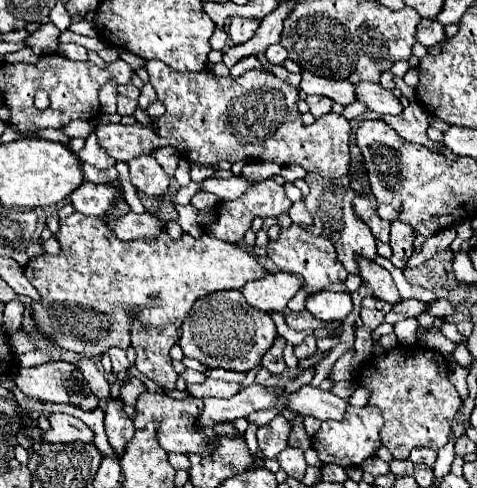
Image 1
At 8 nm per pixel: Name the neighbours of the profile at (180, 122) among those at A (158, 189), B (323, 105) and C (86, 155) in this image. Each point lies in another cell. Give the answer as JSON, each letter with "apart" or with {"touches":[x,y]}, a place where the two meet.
{"A":{"touches":[138,155]},"B":{"touches":[323,114]},"C":{"touches":[103,149]}}

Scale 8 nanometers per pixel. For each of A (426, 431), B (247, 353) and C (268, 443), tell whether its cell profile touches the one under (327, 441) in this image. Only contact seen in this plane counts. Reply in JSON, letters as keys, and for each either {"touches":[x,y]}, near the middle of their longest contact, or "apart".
{"A":{"touches":[382,418]},"B":"apart","C":"apart"}

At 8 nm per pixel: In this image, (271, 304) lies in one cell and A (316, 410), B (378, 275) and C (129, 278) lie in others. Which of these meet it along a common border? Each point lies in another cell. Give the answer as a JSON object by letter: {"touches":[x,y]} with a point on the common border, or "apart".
{"A":"apart","B":"apart","C":{"touches":[253,280]}}

